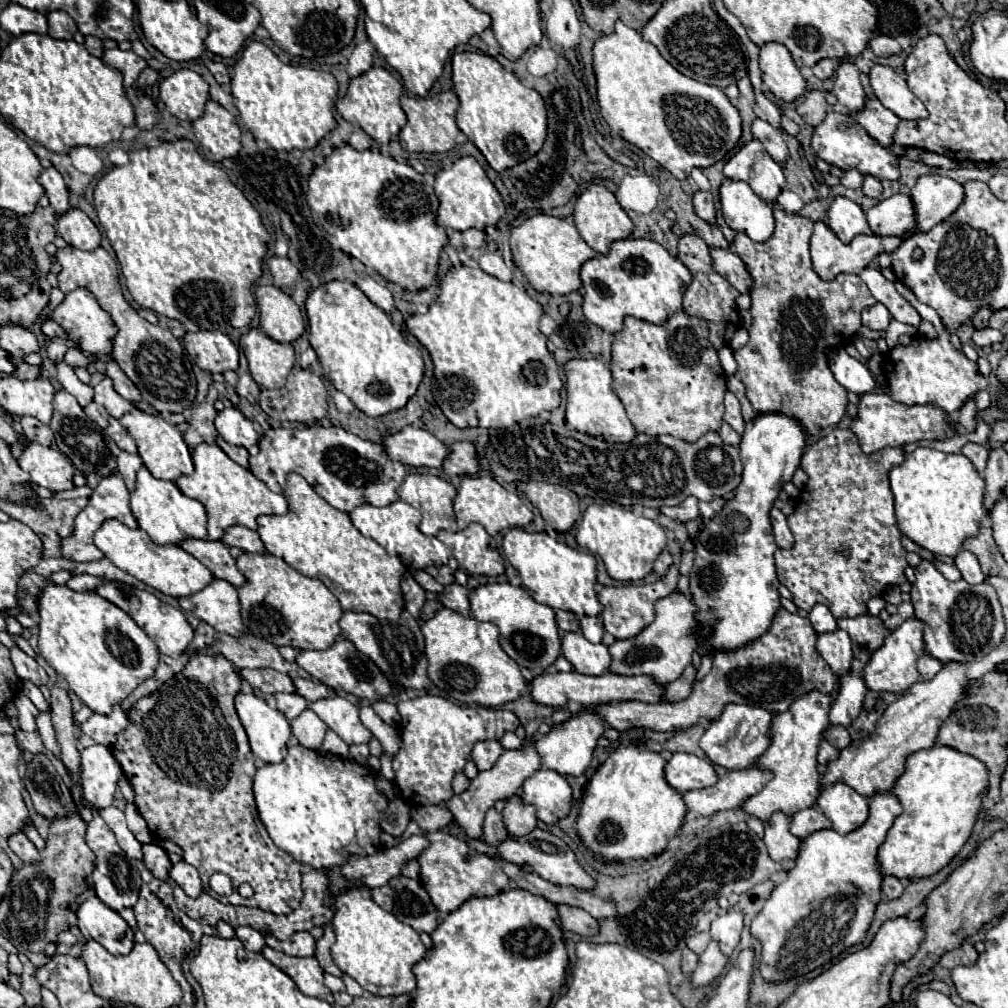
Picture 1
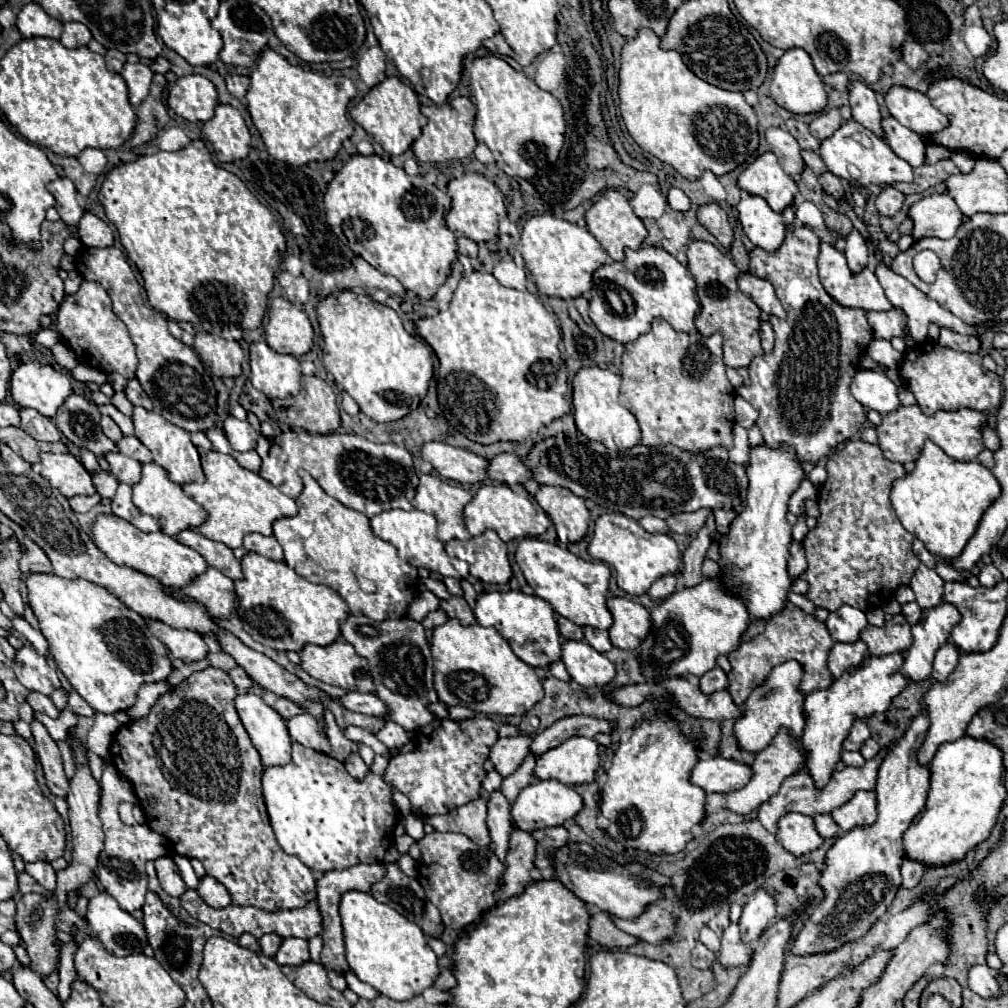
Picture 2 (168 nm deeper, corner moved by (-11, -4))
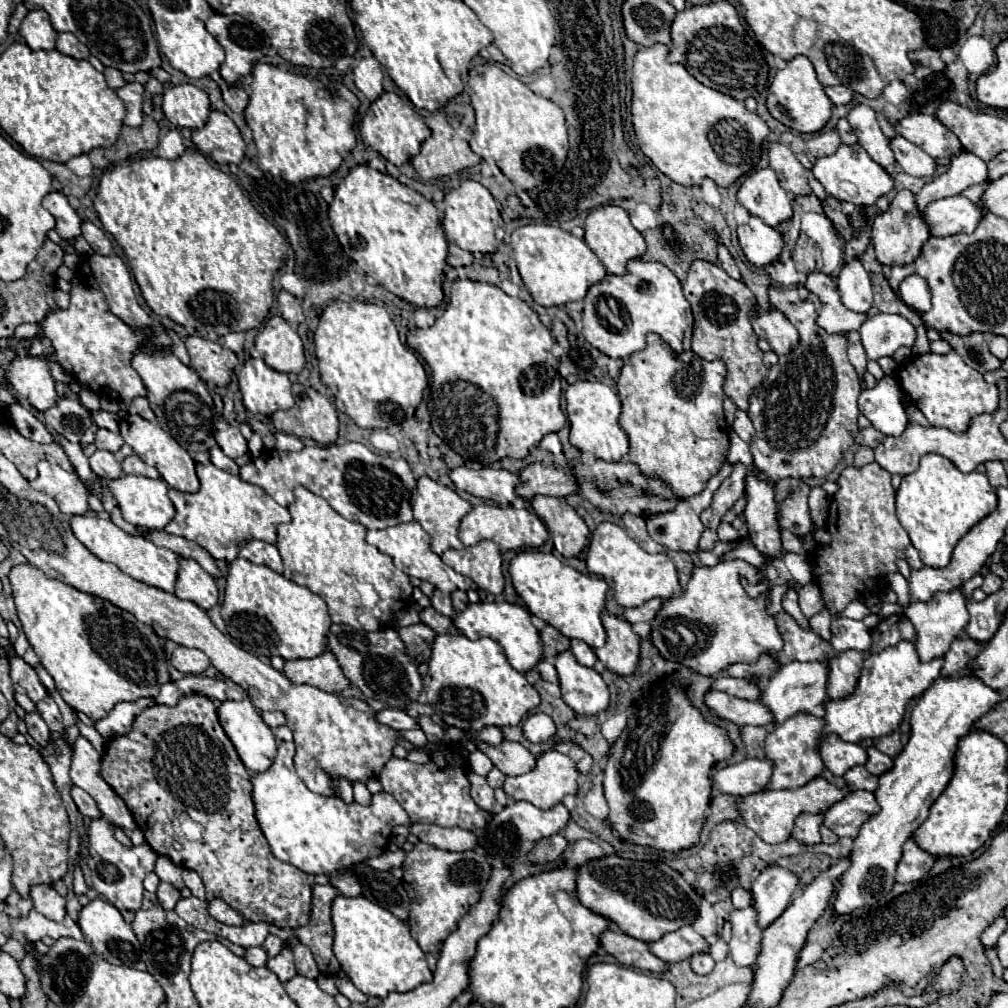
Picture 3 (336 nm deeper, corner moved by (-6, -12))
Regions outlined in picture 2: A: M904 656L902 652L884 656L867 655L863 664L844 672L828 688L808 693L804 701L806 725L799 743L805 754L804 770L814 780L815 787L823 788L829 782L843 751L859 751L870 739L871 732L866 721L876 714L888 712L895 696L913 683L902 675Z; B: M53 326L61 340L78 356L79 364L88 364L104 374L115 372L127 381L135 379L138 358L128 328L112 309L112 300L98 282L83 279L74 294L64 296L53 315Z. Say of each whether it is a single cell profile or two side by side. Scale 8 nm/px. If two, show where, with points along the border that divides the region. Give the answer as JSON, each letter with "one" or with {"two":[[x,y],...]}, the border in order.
{"A":{"two":[[865,721],[858,719],[851,726],[846,737],[841,742],[843,750]]},"B":"one"}

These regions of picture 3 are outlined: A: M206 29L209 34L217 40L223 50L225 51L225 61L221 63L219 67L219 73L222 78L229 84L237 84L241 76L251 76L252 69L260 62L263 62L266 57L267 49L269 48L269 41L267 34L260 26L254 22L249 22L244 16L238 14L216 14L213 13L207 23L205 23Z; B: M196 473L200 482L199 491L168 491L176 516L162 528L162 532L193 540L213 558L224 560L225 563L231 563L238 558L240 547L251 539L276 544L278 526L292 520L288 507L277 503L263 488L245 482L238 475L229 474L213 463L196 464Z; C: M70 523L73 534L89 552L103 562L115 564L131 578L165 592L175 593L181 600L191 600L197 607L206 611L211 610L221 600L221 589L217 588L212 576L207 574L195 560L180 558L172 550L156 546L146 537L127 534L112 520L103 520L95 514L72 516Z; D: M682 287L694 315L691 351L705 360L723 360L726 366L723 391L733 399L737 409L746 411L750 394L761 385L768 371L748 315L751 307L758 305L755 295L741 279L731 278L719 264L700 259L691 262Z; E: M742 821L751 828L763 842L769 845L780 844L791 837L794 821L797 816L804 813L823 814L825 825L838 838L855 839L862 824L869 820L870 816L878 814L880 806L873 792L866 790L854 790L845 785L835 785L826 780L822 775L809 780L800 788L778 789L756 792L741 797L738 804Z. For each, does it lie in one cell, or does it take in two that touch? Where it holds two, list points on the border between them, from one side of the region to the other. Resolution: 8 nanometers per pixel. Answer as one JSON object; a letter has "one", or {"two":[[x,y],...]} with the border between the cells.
{"A":"one","B":"one","C":{"two":[[179,556],[179,567],[173,589],[174,592]]},"D":"one","E":{"two":[[852,791],[834,803],[823,814]]}}

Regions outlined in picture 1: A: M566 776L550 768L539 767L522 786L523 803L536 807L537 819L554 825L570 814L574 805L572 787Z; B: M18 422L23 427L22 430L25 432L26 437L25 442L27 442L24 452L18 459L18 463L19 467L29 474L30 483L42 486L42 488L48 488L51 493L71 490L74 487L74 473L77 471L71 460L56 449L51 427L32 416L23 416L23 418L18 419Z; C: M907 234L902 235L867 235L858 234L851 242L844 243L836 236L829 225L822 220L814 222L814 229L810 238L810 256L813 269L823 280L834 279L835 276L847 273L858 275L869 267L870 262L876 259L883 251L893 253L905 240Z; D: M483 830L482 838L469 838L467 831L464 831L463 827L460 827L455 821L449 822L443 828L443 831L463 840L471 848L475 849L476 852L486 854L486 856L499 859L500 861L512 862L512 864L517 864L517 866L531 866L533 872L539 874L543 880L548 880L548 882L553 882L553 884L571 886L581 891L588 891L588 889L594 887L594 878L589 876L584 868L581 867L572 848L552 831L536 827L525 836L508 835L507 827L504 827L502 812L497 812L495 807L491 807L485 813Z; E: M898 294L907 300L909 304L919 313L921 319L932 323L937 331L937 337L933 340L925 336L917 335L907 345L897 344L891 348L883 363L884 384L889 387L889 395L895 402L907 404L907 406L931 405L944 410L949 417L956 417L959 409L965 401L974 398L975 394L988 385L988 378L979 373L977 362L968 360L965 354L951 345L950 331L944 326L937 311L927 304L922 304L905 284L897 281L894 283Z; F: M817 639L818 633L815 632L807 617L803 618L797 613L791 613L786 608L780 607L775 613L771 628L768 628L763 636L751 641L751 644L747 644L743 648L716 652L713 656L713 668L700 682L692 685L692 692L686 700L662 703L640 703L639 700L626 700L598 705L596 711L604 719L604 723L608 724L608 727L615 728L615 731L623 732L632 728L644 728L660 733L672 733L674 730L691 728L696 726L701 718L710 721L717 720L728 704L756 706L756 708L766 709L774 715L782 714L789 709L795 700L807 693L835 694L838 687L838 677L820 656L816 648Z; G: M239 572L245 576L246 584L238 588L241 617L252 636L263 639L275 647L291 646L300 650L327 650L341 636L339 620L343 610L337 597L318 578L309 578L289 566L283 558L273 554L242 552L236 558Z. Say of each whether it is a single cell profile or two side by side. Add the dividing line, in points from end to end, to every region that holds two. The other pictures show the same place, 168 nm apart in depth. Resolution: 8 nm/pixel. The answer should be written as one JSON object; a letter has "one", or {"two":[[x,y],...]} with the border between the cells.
{"A":"one","B":{"two":[[27,443],[34,441],[42,445],[54,446]]},"C":"one","D":{"two":[[508,835],[495,844],[491,844],[481,838]]},"E":"one","F":"one","G":"one"}

